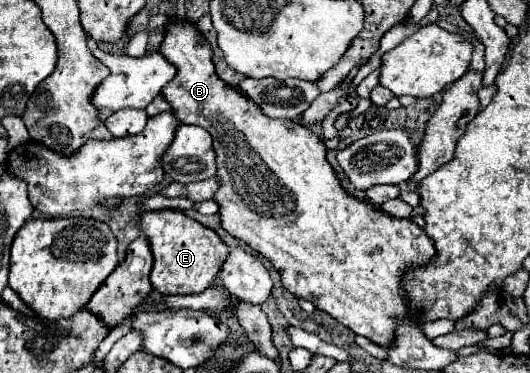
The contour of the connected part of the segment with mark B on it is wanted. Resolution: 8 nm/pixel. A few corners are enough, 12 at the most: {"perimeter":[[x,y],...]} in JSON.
{"perimeter":[[195,22],[157,52],[213,136],[221,226],[391,350],[437,248],[345,194],[321,138],[219,80]]}

